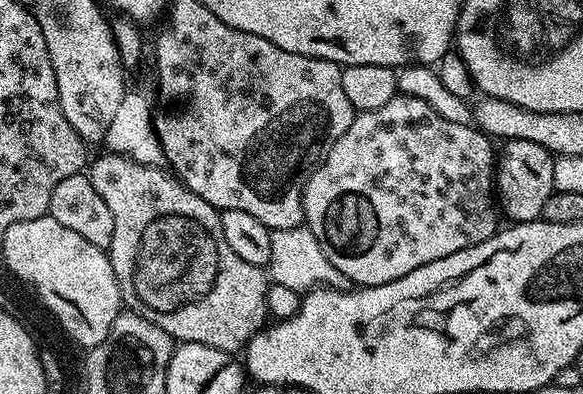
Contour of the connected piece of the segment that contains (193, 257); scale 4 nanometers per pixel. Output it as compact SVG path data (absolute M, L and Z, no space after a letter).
M102 151L95 161L93 158L89 162L88 176L108 211L112 211L112 243L108 256L125 308L168 331L175 342L204 343L232 354L245 350L246 344L262 332L268 321L268 277L263 266L240 259L240 255L228 247L221 212L165 168L141 165L119 153Z

